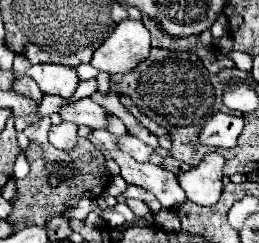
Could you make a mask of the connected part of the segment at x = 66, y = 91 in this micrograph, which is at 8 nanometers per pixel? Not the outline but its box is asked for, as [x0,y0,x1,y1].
[27,64,79,98]

